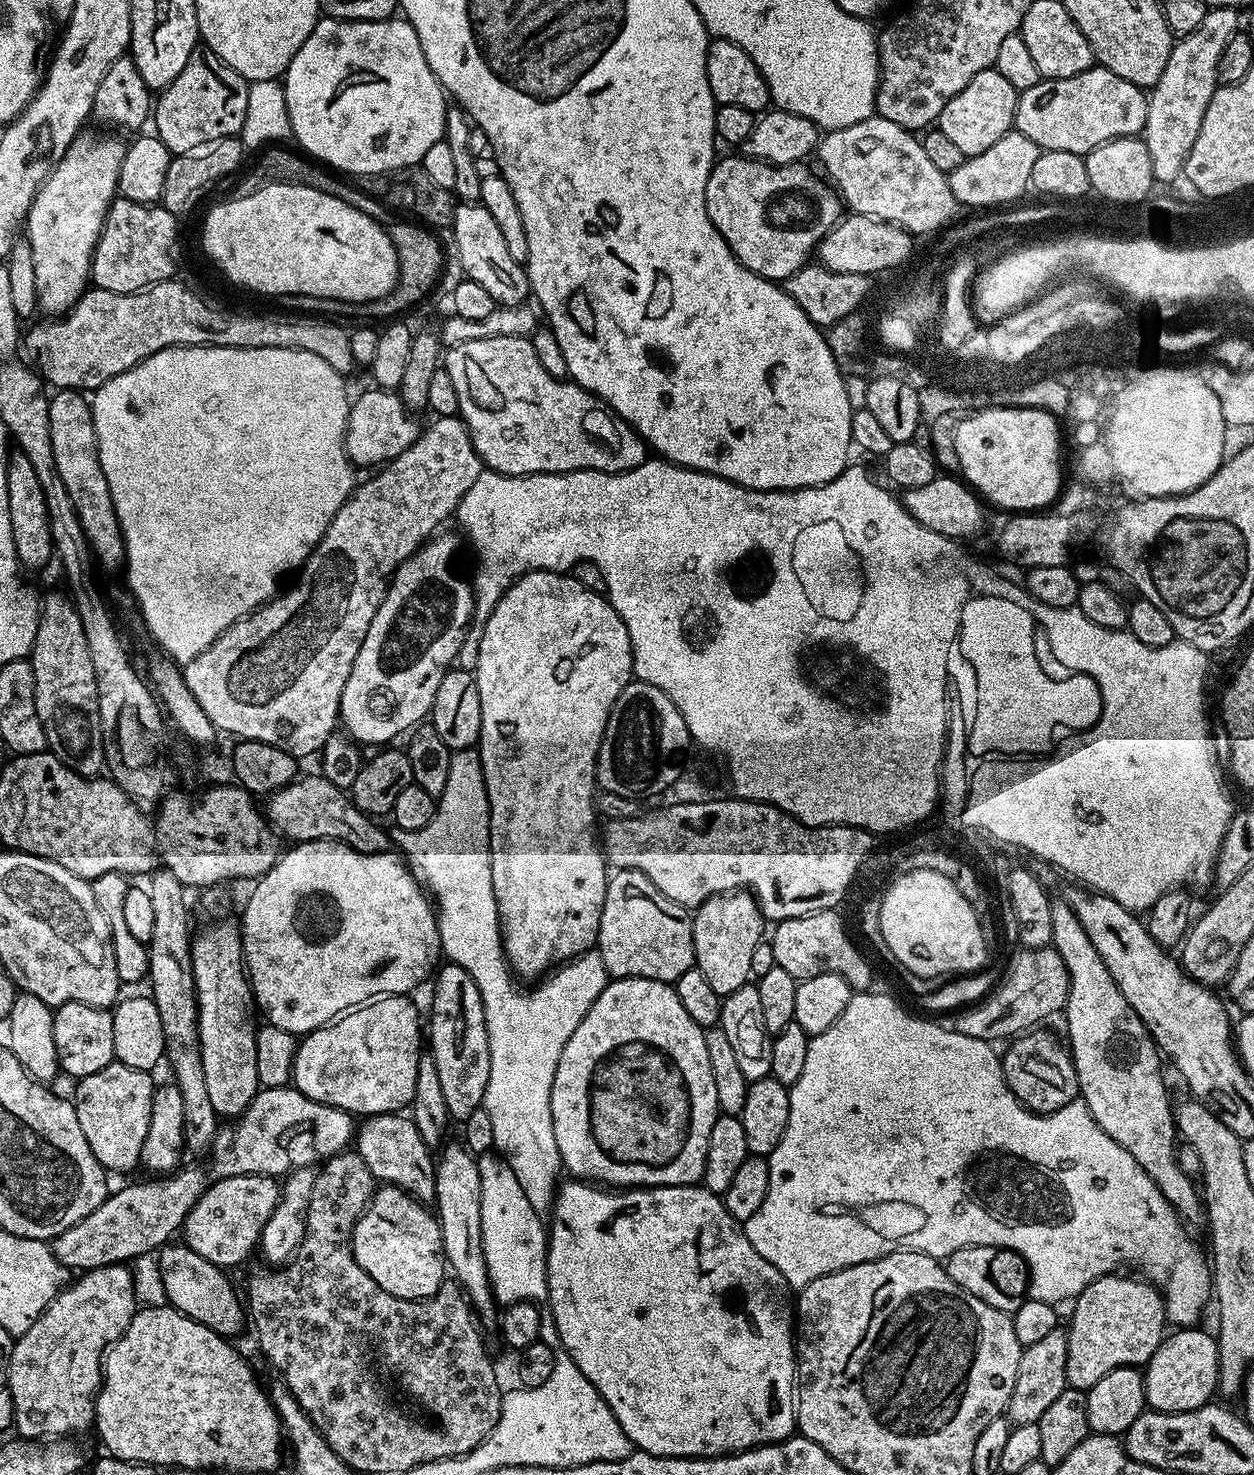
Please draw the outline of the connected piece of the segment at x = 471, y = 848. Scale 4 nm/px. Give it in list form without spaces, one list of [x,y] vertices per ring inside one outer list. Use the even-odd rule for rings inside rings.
[[[475,747],[458,748],[451,753],[446,788],[438,797],[434,818],[430,818],[430,822],[426,822],[422,830],[396,830],[391,833],[391,838],[393,845],[404,851],[403,859],[414,869],[423,887],[430,890],[431,899],[438,909],[441,953],[451,963],[462,966],[462,970],[466,970],[466,974],[474,978],[474,986],[478,986],[482,994],[482,1010],[490,1046],[490,1082],[486,1086],[482,1107],[486,1114],[490,1114],[495,1151],[503,1156],[510,1170],[514,1170],[514,1178],[518,1178],[530,1206],[534,1206],[538,1213],[547,1213],[555,1201],[558,1181],[562,1176],[550,1106],[554,1074],[558,1070],[562,1050],[566,1042],[570,1042],[570,1034],[578,1030],[578,1022],[586,1018],[590,1006],[594,1006],[598,994],[602,994],[602,990],[610,982],[606,966],[599,951],[593,950],[559,965],[537,983],[541,983],[537,988],[532,988],[529,992],[523,992],[515,984],[517,981],[512,969],[508,967],[508,960],[504,956],[504,942],[500,938],[500,915],[492,881],[488,795],[480,754]]]

